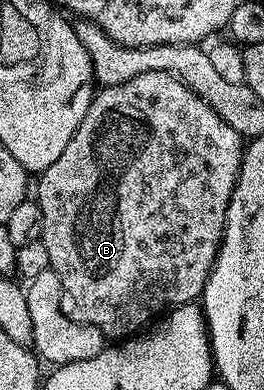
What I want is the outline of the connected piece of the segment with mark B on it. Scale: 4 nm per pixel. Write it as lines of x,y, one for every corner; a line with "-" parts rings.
152,70
126,82
98,89
94,93
89,111
71,136
70,143
63,149
63,154
39,174
41,183
38,186
36,183
35,186
35,201
43,212
43,228
39,240
47,248
49,269
59,276
62,291
67,295
68,301
70,298
81,309
80,317
99,326
106,339
124,340
136,335
139,328
152,323
166,308
196,303
205,290
205,281
209,279
209,271
213,269
213,261
217,258
217,249
221,247
225,216
231,192
237,183
237,173
241,170
242,157
241,134
235,132
231,124
223,121
192,88
174,74

